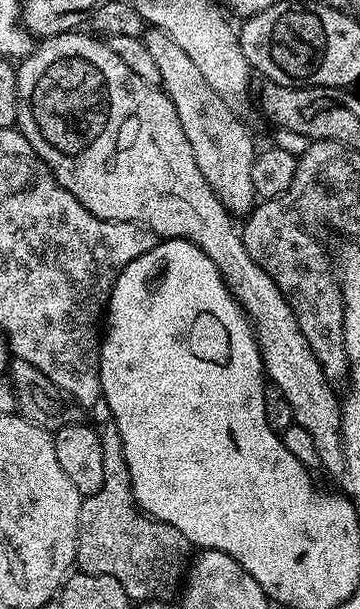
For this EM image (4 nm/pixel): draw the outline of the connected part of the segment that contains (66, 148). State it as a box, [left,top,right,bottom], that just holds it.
[16,30,343,473]

